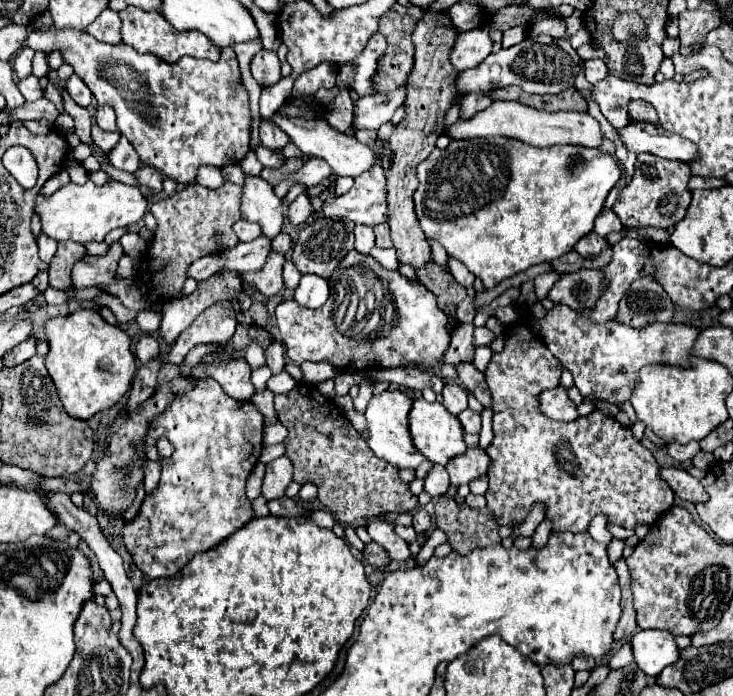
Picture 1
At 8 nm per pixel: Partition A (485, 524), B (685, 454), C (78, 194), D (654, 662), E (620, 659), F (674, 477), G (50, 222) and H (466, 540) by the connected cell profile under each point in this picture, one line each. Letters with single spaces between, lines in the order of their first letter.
A H
B
C G
D
E
F

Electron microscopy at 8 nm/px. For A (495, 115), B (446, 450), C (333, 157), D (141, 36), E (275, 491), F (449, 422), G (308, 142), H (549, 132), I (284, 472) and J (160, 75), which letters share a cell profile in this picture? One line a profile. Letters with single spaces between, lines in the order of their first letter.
A H
B F
C G
D
E I
J

